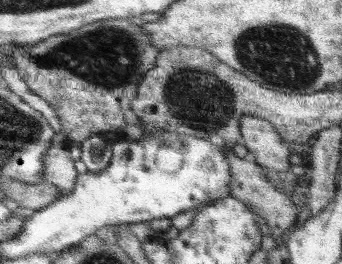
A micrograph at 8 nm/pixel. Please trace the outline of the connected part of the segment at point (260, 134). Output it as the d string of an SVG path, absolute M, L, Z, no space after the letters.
M244 114L241 121L244 146L256 158L256 164L286 172L290 168L288 142L279 135L275 125L257 116Z

